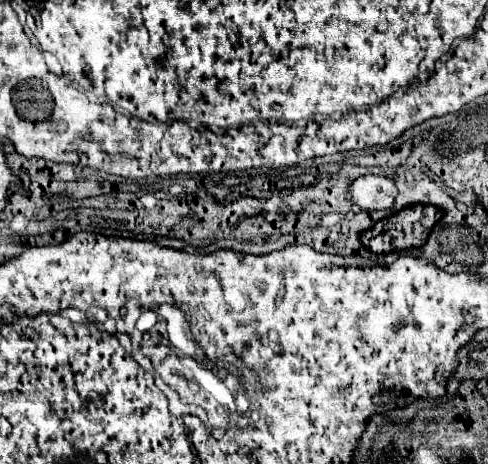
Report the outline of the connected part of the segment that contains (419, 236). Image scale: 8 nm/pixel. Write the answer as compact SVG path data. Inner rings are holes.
M412 204L388 218L378 220L374 228L360 236L360 240L368 250L376 254L420 248L440 218L442 212L436 206Z

